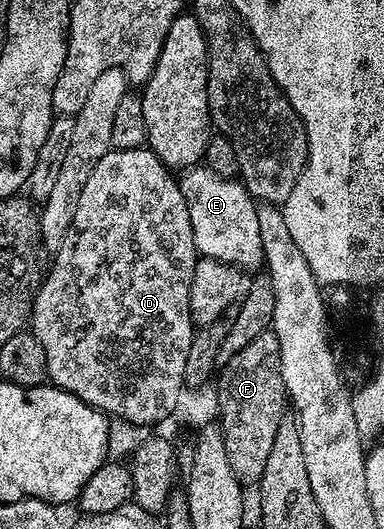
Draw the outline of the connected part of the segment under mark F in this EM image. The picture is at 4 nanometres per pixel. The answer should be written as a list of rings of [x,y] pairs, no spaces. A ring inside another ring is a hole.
[[[273,331],[254,338],[248,346],[225,361],[222,368],[216,389],[218,425],[222,429],[224,450],[238,482],[244,486],[255,485],[262,479],[276,429],[286,414],[284,406],[288,402],[286,384],[280,373],[280,344]]]

